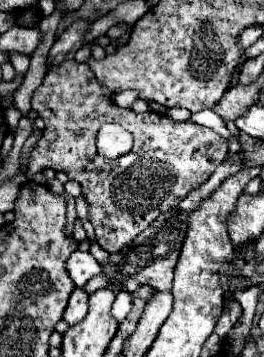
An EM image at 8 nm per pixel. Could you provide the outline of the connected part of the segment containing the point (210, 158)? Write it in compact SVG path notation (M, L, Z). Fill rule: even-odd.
M68 59L52 67L42 85L32 95L32 109L44 119L46 127L34 145L28 167L28 179L44 169L66 171L70 179L82 185L82 193L90 203L90 223L96 231L98 245L116 253L142 233L162 211L178 207L190 191L198 189L214 169L226 159L228 143L212 129L194 121L174 121L154 111L134 113L118 107L104 95L94 79L88 63ZM104 123L118 123L134 137L134 147L118 157L104 159L96 151L96 133Z

